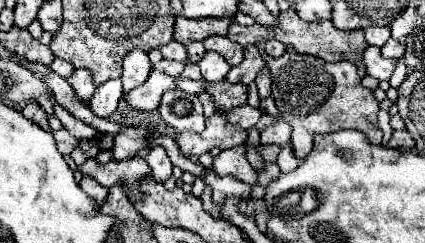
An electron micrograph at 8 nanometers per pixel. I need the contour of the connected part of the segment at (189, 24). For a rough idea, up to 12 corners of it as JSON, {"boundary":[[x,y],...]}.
{"boundary":[[179,16],[173,38],[181,44],[225,36],[229,18]]}

